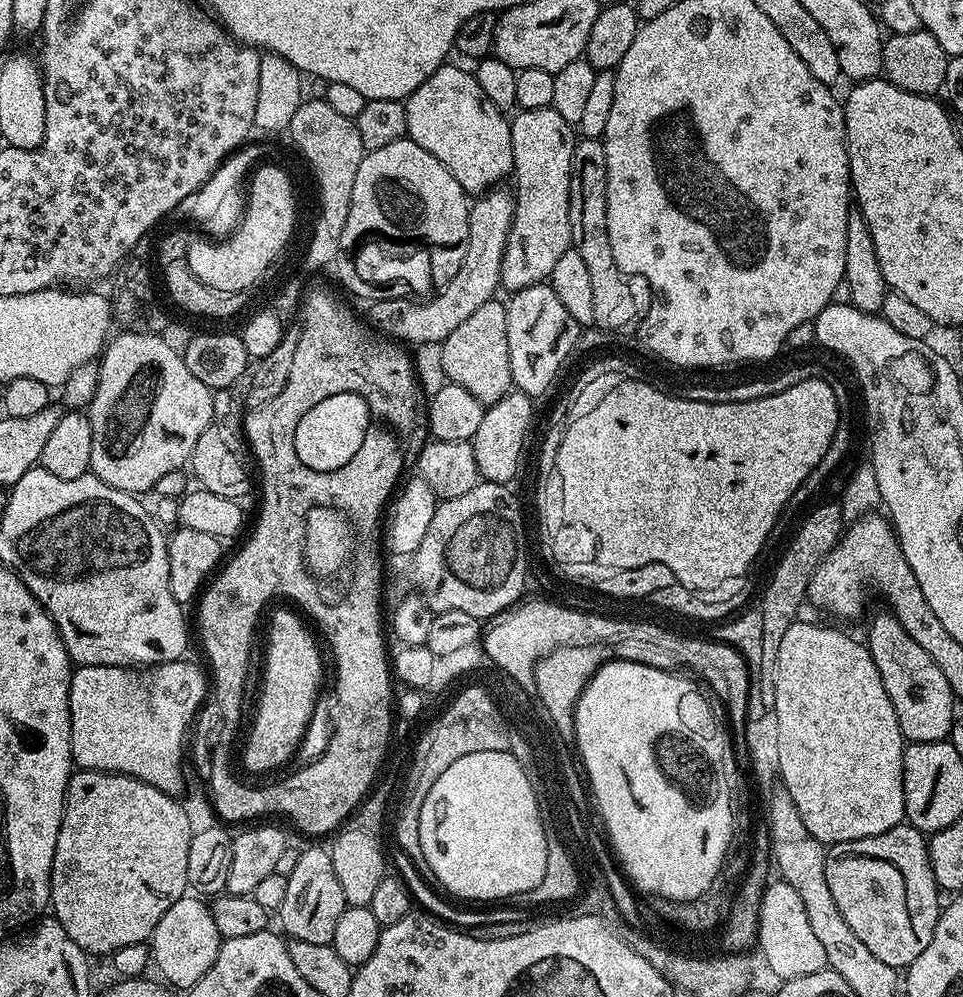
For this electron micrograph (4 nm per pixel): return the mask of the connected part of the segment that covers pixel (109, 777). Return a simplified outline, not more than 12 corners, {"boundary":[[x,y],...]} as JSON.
{"boundary":[[73,771],[54,918],[93,957],[188,891],[177,797]]}

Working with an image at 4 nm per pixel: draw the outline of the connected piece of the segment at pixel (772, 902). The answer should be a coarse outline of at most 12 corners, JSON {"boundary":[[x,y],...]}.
{"boundary":[[782,879],[762,895],[758,949],[778,978],[828,963],[802,898]]}

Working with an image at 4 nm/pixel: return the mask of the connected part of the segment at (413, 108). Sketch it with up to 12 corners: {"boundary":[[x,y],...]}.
{"boundary":[[453,62],[404,101],[407,139],[469,194],[512,172],[512,125]]}

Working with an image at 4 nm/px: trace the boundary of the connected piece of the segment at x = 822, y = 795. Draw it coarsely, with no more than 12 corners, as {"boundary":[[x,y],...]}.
{"boundary":[[786,630],[782,787],[825,846],[905,823],[898,714],[867,643]]}

